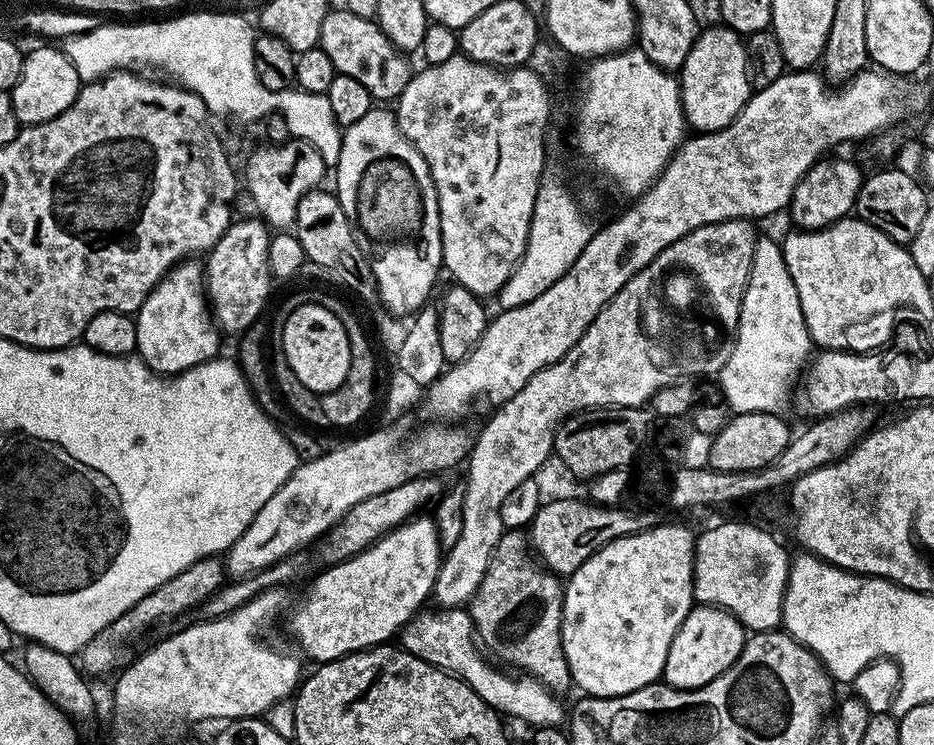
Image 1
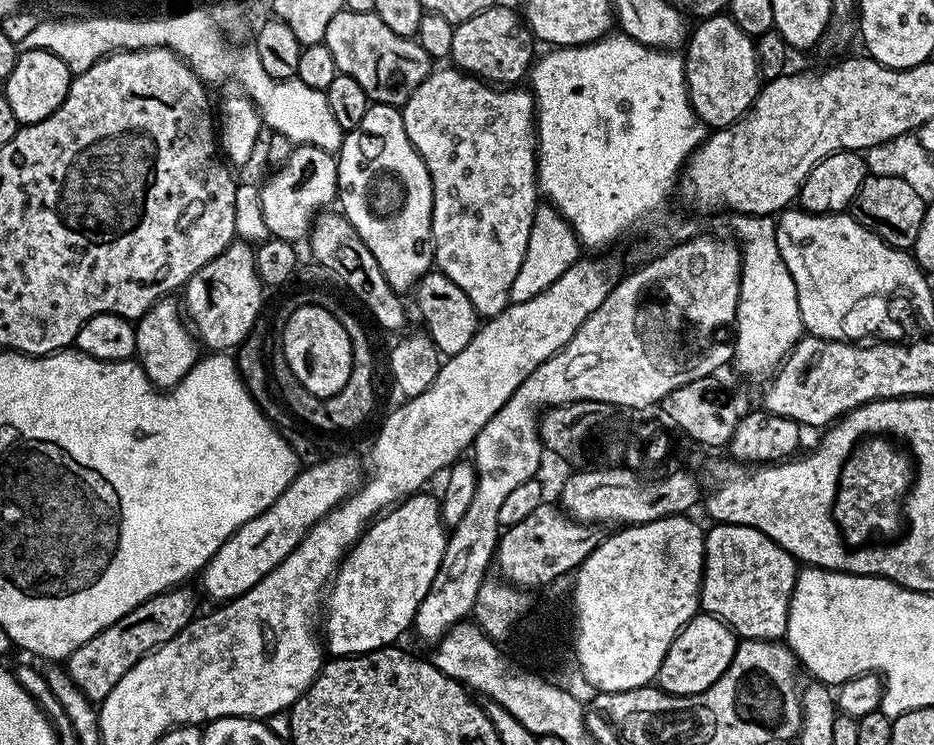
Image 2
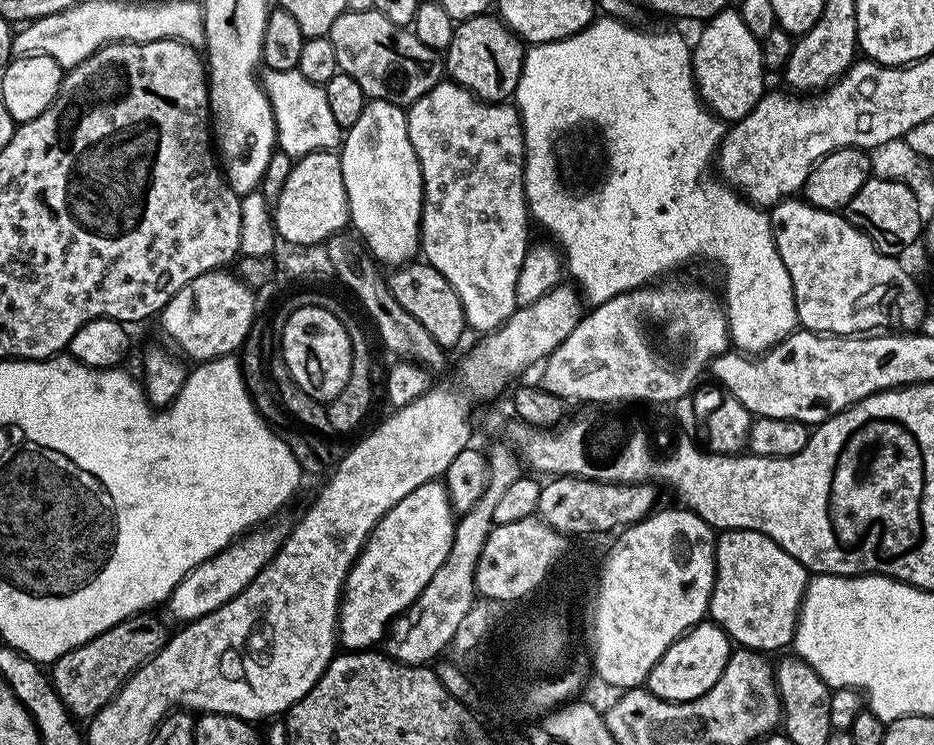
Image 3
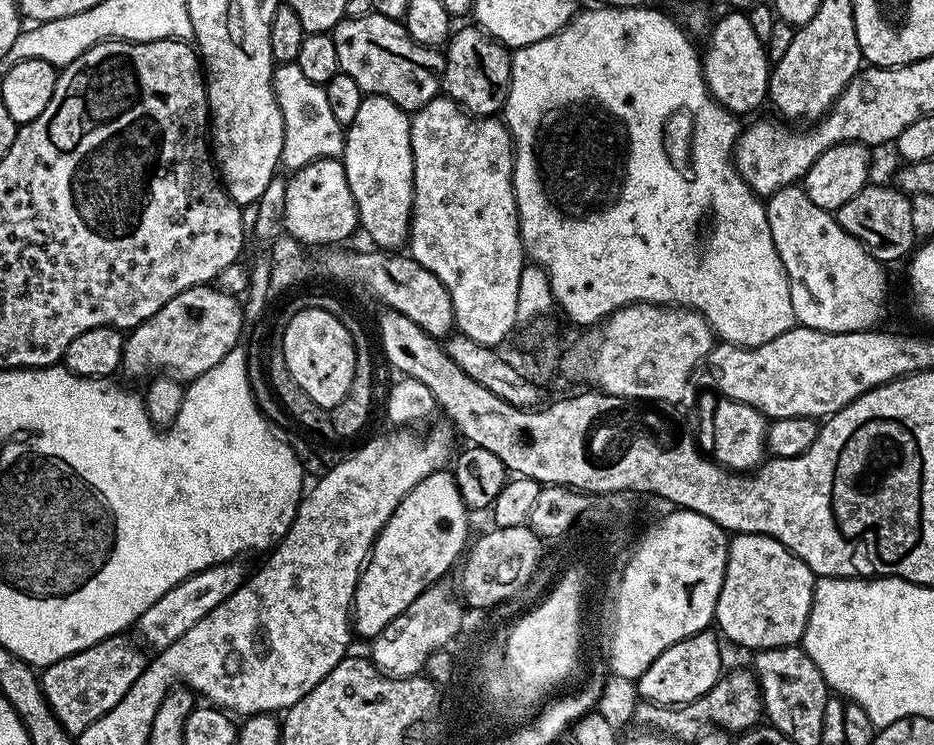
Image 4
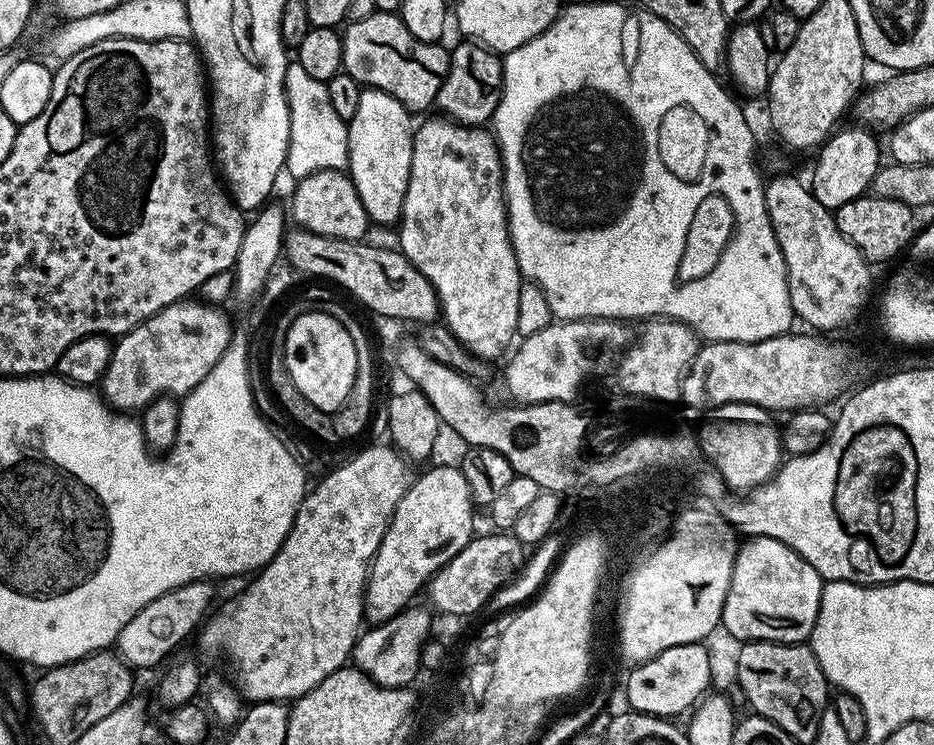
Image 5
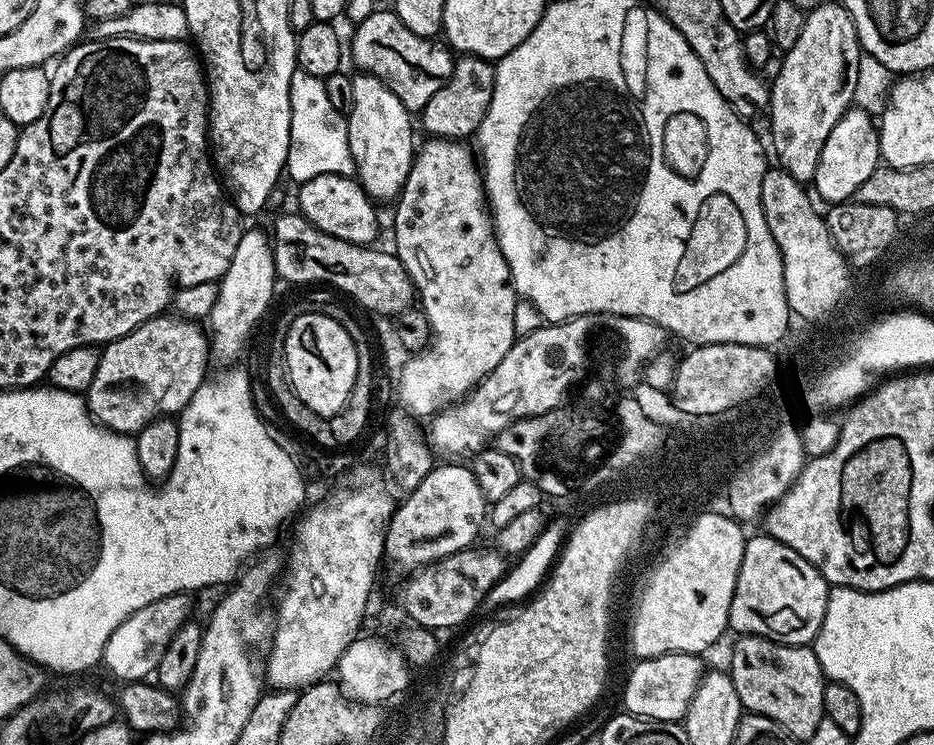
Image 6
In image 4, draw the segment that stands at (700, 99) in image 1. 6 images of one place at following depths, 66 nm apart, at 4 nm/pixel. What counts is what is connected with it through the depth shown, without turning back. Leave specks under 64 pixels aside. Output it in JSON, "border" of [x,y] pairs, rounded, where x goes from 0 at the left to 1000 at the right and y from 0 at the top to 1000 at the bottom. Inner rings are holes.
{"border":[[[792,13],[776,15],[776,21],[766,28],[757,50],[758,66],[753,66],[754,109],[758,123],[778,150],[793,153],[805,150],[823,133],[822,106],[824,82],[819,55],[807,46],[803,24]]]}

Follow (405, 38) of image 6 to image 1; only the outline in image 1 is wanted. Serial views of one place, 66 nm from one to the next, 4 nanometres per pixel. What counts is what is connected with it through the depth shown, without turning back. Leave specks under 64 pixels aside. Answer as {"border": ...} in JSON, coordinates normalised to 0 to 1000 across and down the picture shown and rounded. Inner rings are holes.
{"border":[[[364,8],[364,12],[352,13],[349,24],[345,24],[345,46],[343,47],[342,64],[349,67],[349,74],[353,77],[353,83],[358,83],[361,98],[365,102],[374,102],[383,110],[388,110],[388,115],[392,115],[392,121],[396,121],[399,136],[416,137],[423,136],[430,126],[430,121],[435,121],[435,115],[440,110],[443,101],[443,90],[436,74],[422,62],[422,56],[418,56],[418,51],[413,51],[413,46],[403,31],[401,26],[393,27],[392,24],[383,24],[383,19],[375,19],[372,9]]]}

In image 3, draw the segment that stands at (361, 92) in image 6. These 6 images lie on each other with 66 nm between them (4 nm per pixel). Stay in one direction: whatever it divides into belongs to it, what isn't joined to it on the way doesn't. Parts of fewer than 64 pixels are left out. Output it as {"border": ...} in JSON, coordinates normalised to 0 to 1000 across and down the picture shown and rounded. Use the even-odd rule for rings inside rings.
{"border":[[[395,134],[383,164],[379,164],[379,169],[375,169],[367,179],[366,197],[362,208],[366,217],[366,244],[370,250],[375,301],[378,307],[381,305],[380,315],[388,323],[389,332],[411,357],[431,357],[444,350],[450,338],[454,246],[448,212],[443,207],[443,196],[439,196],[436,149],[427,140],[419,140],[412,134]]]}

